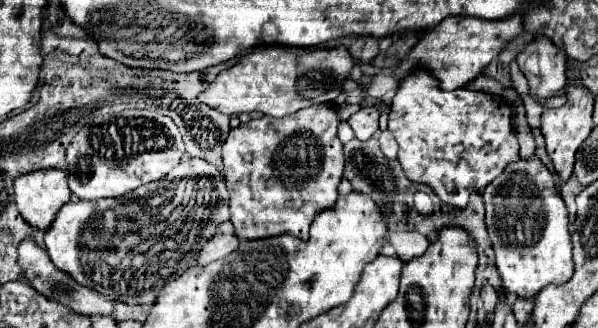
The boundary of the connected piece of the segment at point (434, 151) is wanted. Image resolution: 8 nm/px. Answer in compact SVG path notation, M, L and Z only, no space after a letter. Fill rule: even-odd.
M415 67L401 79L391 103L389 131L399 143L399 163L407 179L429 185L443 203L467 207L473 191L491 183L507 163L519 159L519 143L511 127L511 107L499 95L455 89L443 91L425 67ZM427 91L435 91L427 101Z

